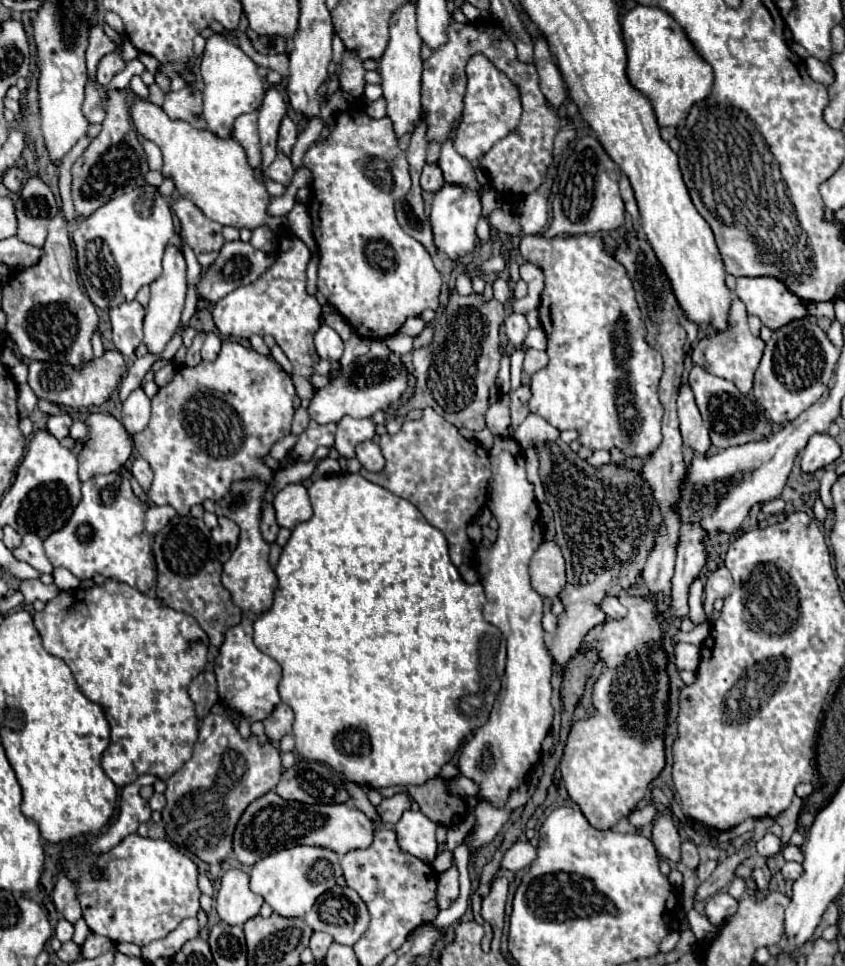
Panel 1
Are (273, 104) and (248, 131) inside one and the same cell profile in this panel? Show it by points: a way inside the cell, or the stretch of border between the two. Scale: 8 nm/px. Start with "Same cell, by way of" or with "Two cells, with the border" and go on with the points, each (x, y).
Two cells, with the border (258, 112), (257, 124), (263, 157), (263, 163), (261, 168)

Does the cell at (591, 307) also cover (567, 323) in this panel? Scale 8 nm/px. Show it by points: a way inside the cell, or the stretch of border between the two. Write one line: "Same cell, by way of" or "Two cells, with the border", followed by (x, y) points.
Same cell, by way of (591, 309)

